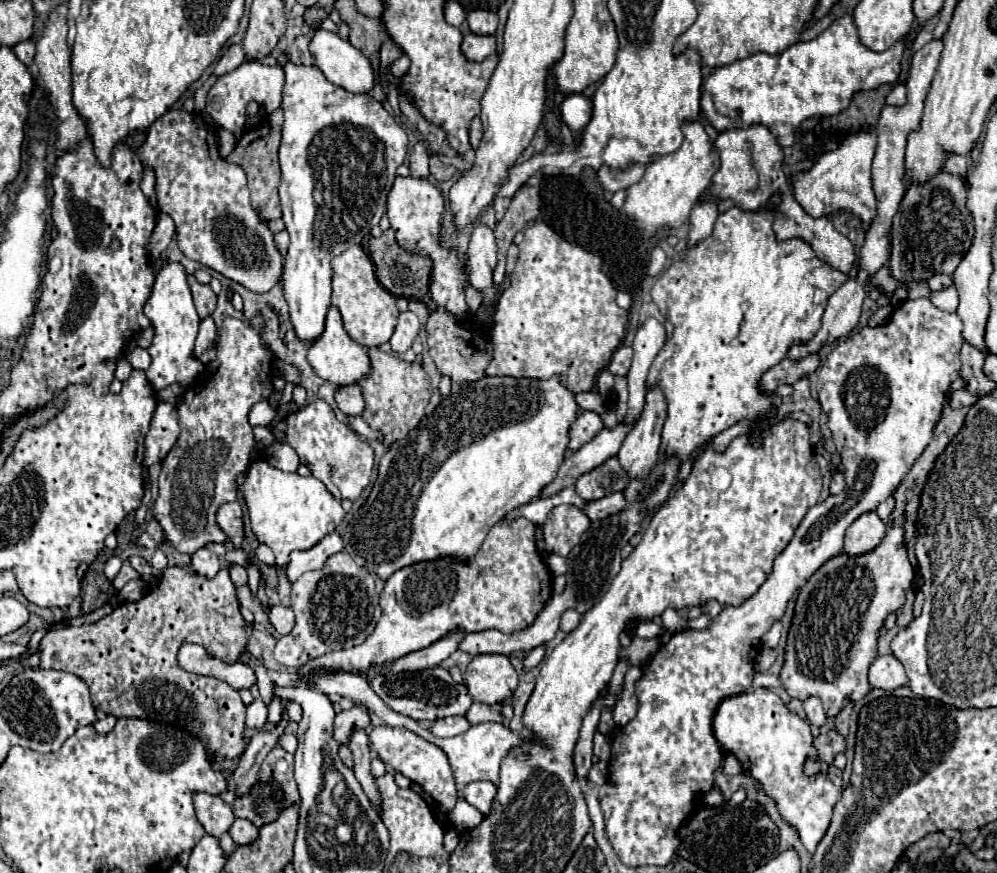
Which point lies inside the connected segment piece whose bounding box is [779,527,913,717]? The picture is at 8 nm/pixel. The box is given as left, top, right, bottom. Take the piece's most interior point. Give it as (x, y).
(833, 640)

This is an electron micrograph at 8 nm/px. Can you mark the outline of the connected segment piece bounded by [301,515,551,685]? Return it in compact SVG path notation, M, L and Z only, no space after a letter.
M507 515L489 531L479 553L473 559L469 559L471 563L463 563L457 557L441 557L435 561L421 561L395 571L385 581L385 589L381 591L383 615L379 625L371 633L371 637L357 647L333 651L329 655L323 655L321 659L313 659L313 663L307 663L305 667L301 667L301 683L305 685L305 675L319 667L337 669L337 671L367 671L369 665L391 663L393 659L399 659L407 653L429 647L431 643L447 637L451 631L457 631L457 629L465 633L497 629L505 635L527 629L529 625L533 625L537 615L543 611L545 603L551 599L551 593L541 593L543 589L541 583L551 585L551 573L547 571L547 577L543 579L545 563L537 555L533 533L535 533L535 525L529 519Z

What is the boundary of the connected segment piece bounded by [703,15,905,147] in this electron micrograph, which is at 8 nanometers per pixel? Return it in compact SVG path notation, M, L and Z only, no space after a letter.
M845 15L813 41L795 43L777 55L757 53L715 69L705 79L703 87L713 95L717 113L729 117L733 127L763 123L779 137L781 147L791 147L801 141L799 127L805 119L837 115L847 109L853 93L873 91L879 85L895 83L901 71L903 51L903 41L897 41L883 53L869 51L857 37L853 17Z

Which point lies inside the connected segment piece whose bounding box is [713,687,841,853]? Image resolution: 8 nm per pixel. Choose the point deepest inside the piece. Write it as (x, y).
(773, 744)

